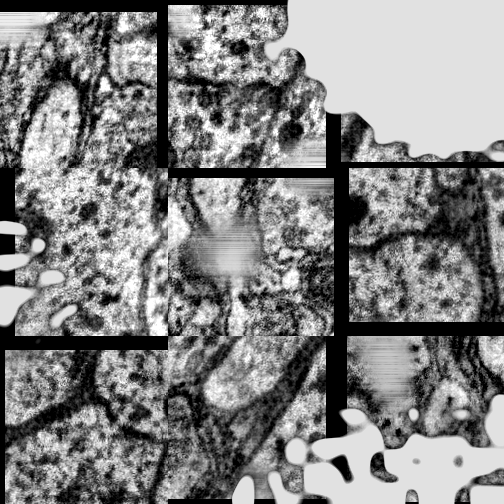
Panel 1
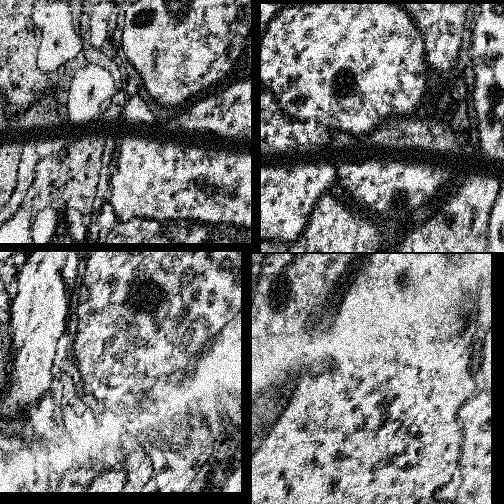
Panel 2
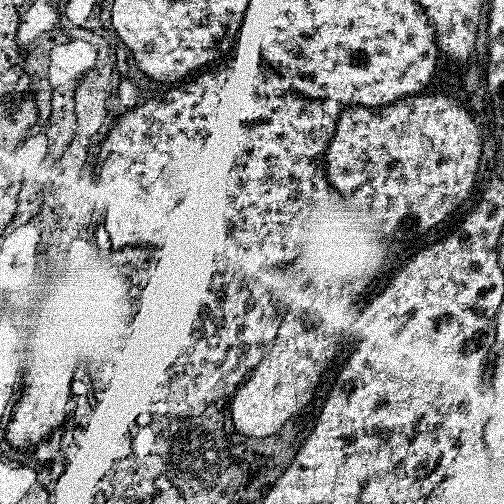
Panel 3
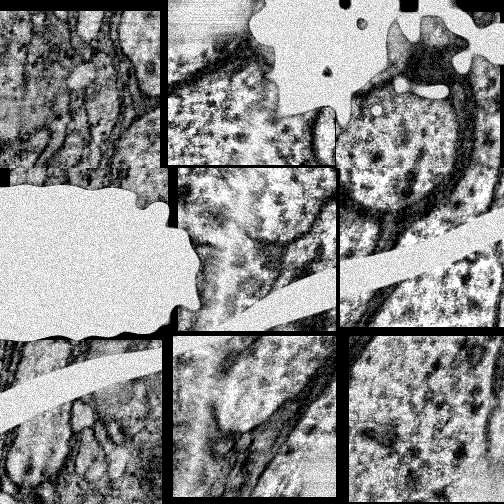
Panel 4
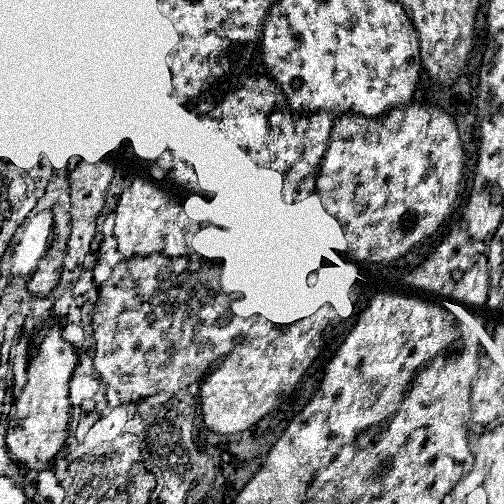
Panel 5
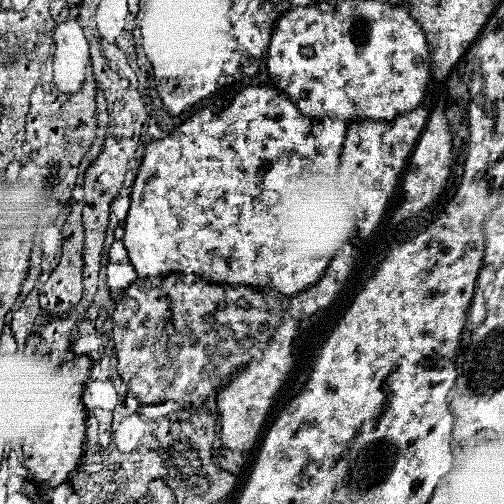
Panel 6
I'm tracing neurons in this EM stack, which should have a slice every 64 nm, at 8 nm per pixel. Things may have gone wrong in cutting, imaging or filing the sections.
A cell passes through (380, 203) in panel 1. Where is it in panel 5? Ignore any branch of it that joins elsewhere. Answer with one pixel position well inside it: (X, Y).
(338, 46)

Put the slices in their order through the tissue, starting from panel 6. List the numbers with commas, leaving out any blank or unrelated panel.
6, 5, 4, 3, 2, 1

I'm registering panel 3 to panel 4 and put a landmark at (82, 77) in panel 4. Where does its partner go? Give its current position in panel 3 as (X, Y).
(70, 62)

